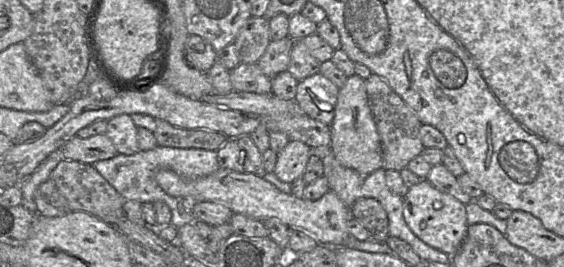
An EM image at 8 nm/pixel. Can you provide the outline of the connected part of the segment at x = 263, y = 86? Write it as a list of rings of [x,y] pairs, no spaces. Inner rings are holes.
[[[239,63],[230,70],[230,81],[234,91],[272,93],[272,78],[264,74],[257,63]]]

